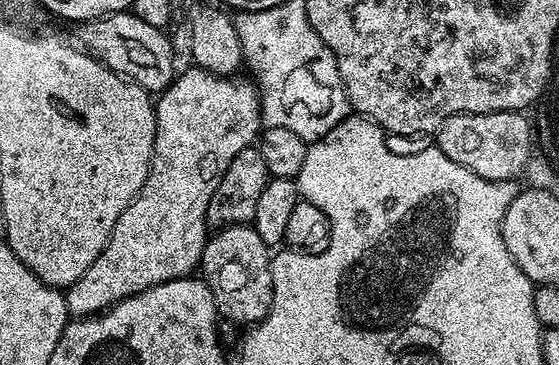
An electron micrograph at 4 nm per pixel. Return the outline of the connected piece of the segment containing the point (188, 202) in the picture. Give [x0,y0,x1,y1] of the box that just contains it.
[64,67,263,318]

